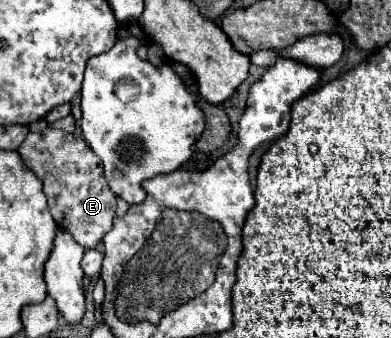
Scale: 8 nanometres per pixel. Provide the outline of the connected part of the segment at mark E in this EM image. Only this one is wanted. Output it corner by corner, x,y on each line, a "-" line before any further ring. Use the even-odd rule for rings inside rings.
51,127
41,133
29,133
25,143
19,147
19,155
23,163
41,177
43,193
47,195
49,209
57,225
67,229
77,243
93,249
103,235
111,231
115,217
115,195
103,175
101,159
97,159
81,137

